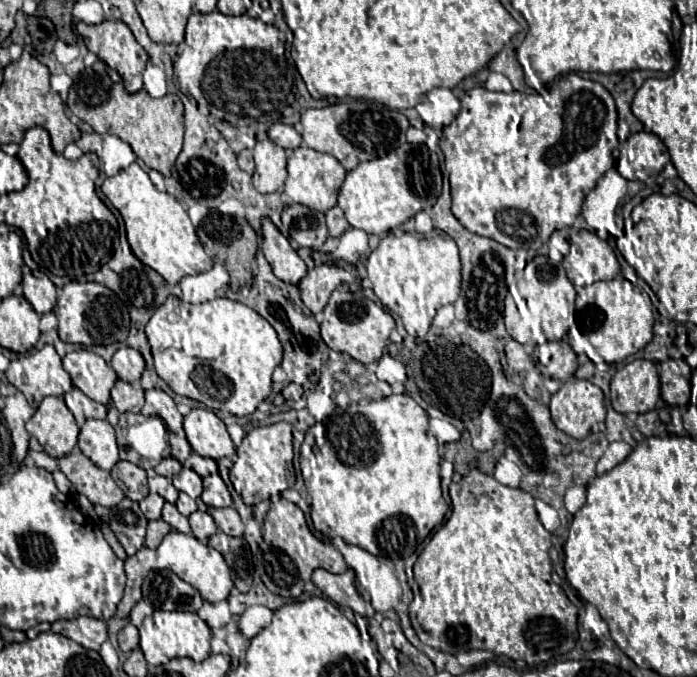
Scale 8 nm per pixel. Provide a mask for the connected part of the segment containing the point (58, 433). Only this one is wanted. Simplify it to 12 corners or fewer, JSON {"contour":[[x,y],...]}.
{"contour":[[47,396],[27,432],[51,458],[77,446],[79,426],[63,398]]}

